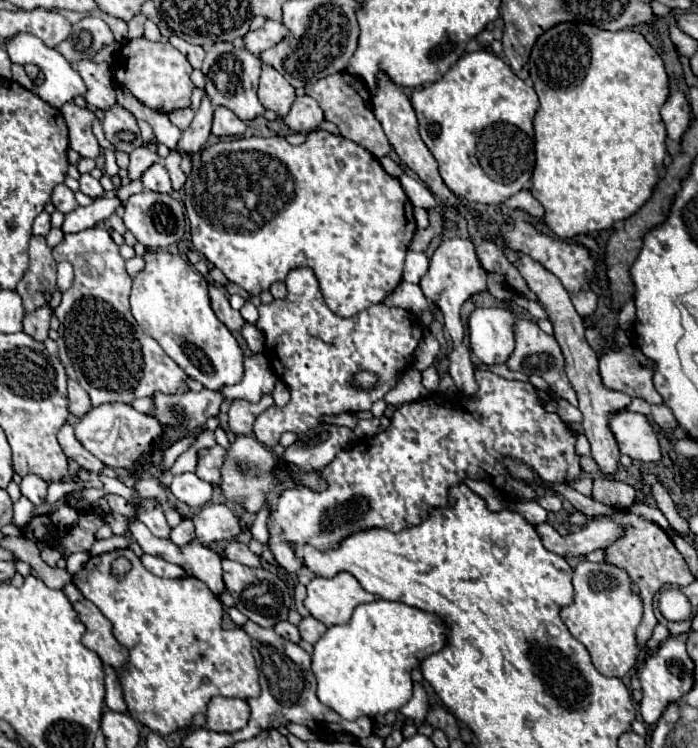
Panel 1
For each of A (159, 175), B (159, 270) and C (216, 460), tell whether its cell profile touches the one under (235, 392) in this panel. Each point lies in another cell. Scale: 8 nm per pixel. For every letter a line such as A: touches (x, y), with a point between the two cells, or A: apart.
A: apart
B: touches (239, 379)
C: apart

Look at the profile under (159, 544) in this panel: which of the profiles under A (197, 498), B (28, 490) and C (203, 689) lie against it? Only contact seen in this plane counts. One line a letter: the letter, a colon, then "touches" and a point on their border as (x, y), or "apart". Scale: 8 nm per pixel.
A: apart
B: apart
C: touches (205, 584)

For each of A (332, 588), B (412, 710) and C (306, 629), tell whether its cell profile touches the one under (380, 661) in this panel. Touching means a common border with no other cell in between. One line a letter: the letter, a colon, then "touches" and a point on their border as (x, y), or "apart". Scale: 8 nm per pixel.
A: touches (353, 613)
B: touches (409, 697)
C: touches (321, 636)

